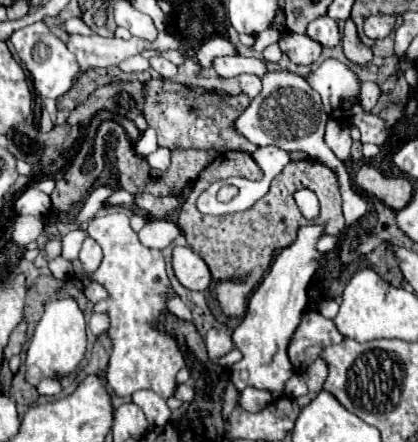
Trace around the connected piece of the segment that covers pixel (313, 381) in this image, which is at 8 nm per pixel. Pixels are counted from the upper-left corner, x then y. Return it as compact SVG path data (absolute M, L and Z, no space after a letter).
M319 357L315 363L309 365L309 371L303 373L305 383L307 383L307 387L309 387L309 395L297 397L297 401L299 401L301 407L305 407L305 405L323 389L323 383L325 383L327 375L329 375L329 367L325 367L325 361L323 361L321 357Z

